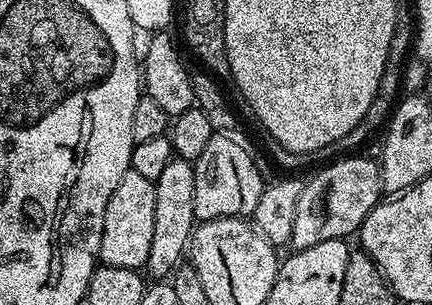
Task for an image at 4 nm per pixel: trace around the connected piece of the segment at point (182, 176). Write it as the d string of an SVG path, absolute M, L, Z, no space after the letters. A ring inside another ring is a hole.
M173 159L161 171L155 182L157 195L156 218L153 223L153 244L149 247L149 259L146 268L151 269L152 278L163 279L184 260L189 242L197 228L195 215L195 167L190 161Z

